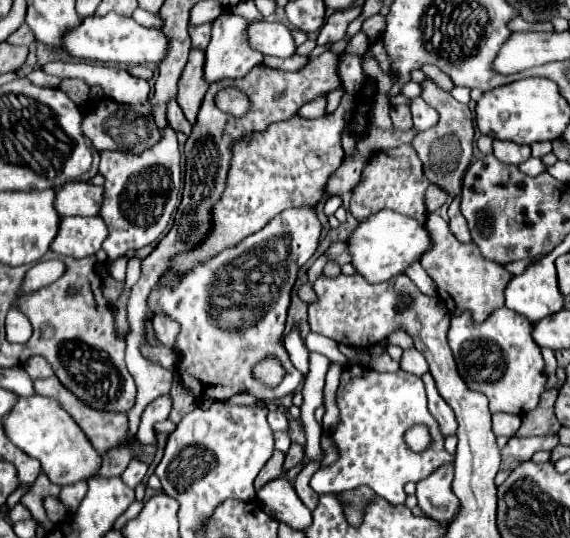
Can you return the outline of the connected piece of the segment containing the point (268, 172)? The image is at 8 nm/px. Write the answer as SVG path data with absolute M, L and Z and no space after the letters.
M344 95L338 109L318 119L304 119L294 115L286 121L270 123L266 131L256 131L250 139L238 139L232 147L232 161L226 179L226 189L212 207L212 229L192 251L178 253L162 273L162 287L174 287L186 271L214 259L226 247L242 241L244 235L260 231L272 217L288 207L318 205L324 197L326 179L340 167L344 157L342 131L352 119L356 99Z

